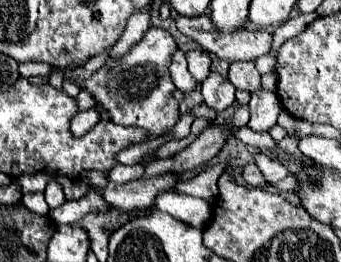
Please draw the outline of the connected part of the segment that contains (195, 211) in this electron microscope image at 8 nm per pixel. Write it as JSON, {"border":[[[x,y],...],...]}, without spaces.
{"border":[[[167,191],[161,193],[155,199],[155,209],[173,215],[175,219],[201,229],[207,227],[207,219],[211,219],[211,203],[197,199],[197,197],[189,197],[189,195],[179,195],[175,191]]]}

